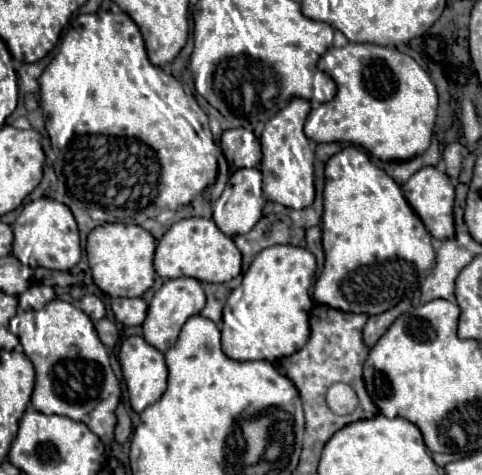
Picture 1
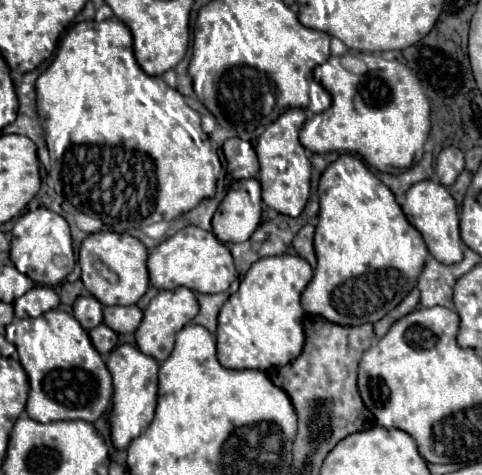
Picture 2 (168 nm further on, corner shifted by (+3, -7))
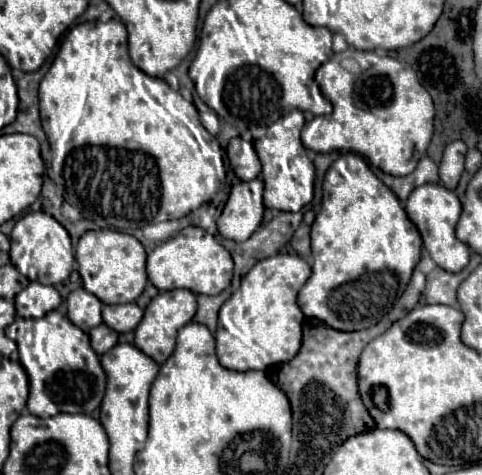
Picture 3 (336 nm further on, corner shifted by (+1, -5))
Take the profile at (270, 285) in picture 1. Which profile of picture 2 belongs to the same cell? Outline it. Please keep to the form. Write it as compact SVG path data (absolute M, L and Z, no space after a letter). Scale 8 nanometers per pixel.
M292 254L268 256L254 262L242 278L238 292L229 297L219 312L218 362L232 370L268 370L292 362L304 346L304 310L300 306L300 294L310 278L310 264Z

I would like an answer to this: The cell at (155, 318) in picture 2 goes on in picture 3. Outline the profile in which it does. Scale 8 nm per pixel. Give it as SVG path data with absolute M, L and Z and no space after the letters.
M170 290L170 292L160 292L144 310L144 318L136 328L136 338L134 344L140 348L146 356L154 358L154 362L164 364L166 358L172 354L176 346L176 334L178 330L188 324L196 314L196 294L190 290Z

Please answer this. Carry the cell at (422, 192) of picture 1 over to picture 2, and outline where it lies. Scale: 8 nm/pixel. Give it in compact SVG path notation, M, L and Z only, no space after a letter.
M422 180L414 184L406 192L406 202L402 204L402 210L408 218L408 222L422 234L428 252L440 260L442 264L456 264L462 260L462 240L460 240L460 230L458 230L458 210L456 202L450 196L448 188L434 180Z

